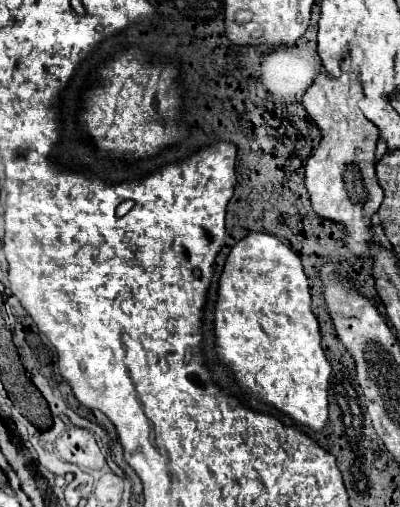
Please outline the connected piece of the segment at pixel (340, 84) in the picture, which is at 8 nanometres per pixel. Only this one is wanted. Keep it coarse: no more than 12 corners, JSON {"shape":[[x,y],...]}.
{"shape":[[320,69],[302,97],[322,135],[306,163],[320,217],[368,255],[380,131],[350,73]]}

